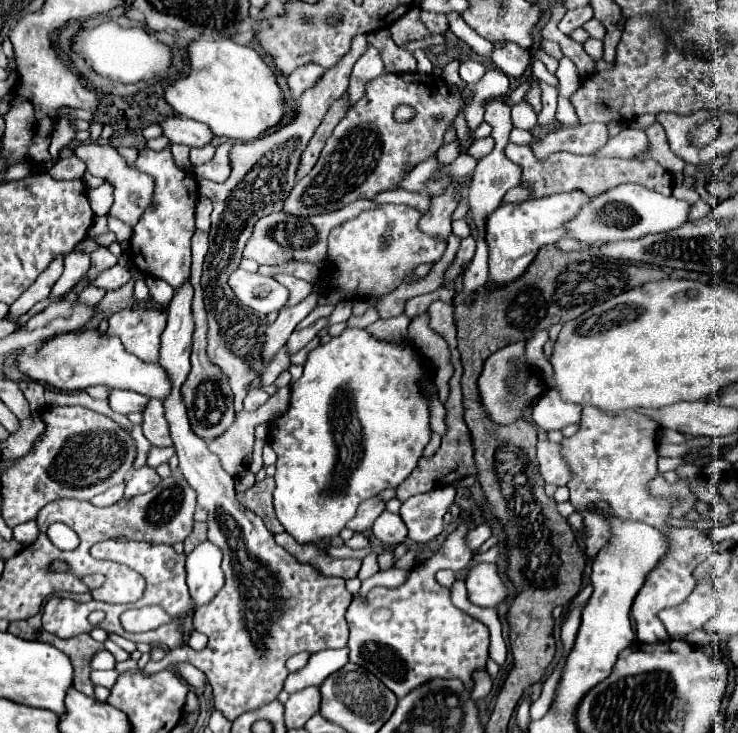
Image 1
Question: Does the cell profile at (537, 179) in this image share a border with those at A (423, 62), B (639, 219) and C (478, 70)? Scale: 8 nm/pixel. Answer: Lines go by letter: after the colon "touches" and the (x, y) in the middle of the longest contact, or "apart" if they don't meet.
A: apart
B: touches (632, 182)
C: apart

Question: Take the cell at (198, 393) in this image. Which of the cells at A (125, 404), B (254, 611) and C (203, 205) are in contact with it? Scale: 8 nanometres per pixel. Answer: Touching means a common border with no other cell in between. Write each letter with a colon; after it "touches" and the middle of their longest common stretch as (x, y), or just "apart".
A: apart
B: touches (190, 367)
C: touches (203, 231)

